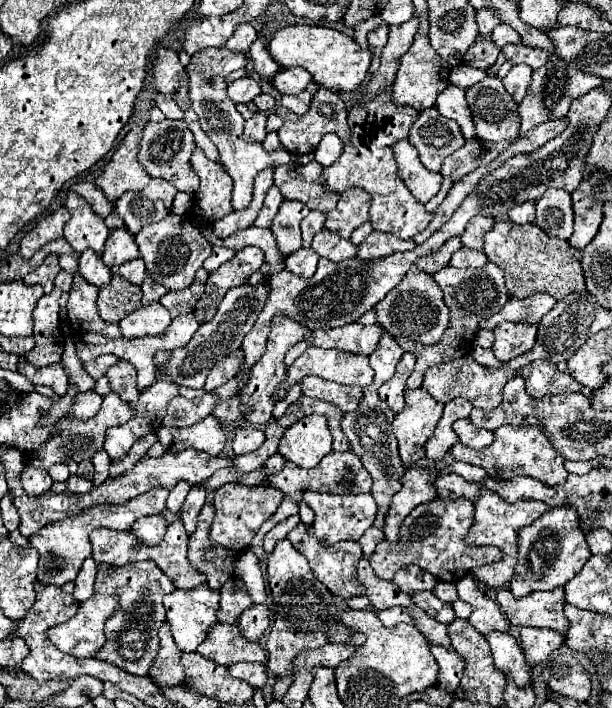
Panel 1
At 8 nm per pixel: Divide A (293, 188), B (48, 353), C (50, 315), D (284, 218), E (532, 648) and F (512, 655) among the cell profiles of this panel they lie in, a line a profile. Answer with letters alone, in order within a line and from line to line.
A
B C
D
E
F

